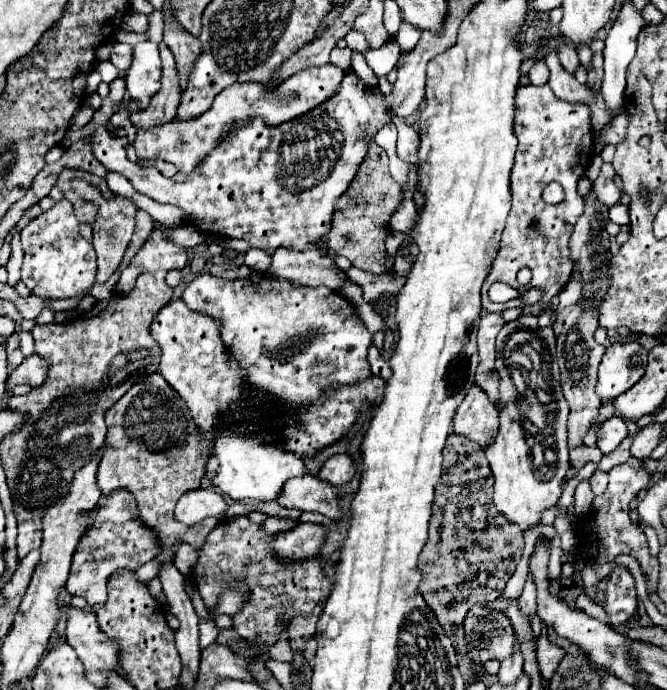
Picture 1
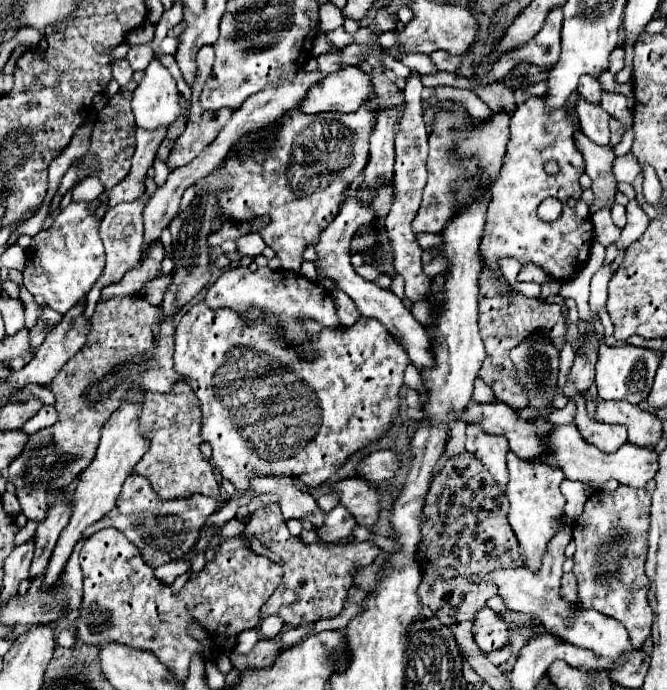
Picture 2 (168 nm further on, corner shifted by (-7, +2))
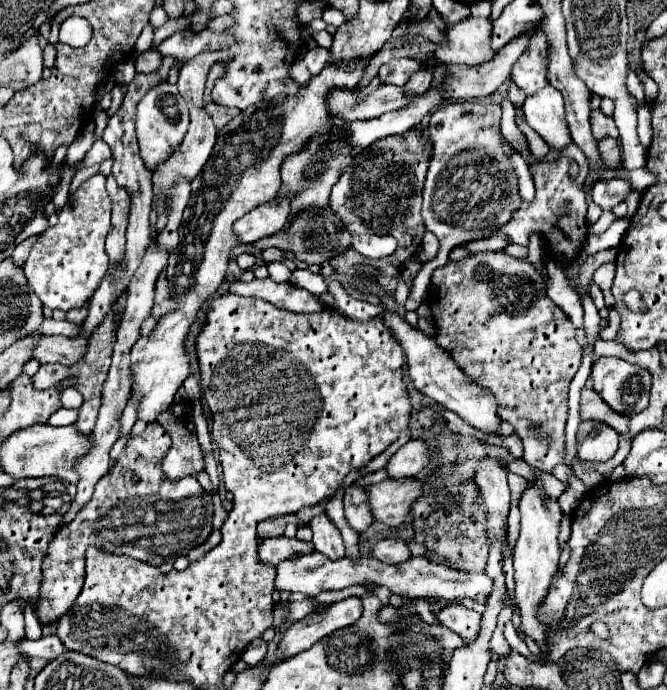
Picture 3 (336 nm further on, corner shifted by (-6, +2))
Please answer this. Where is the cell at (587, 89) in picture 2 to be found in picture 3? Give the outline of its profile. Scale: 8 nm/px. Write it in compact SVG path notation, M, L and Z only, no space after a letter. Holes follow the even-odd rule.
M602 109L590 113L590 123L592 123L592 133L594 133L596 141L602 139L604 135L608 135L608 137L616 137L616 139L618 139L618 129L616 129L614 119L608 117L608 115L604 115Z

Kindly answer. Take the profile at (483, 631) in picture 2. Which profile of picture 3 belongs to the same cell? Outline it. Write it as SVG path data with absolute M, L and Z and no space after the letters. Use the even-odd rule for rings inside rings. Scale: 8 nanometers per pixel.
M454 603L450 607L444 607L438 613L438 619L450 631L458 633L464 641L476 639L478 631L480 631L480 623L482 623L482 615L480 613L476 613L472 609L466 609L464 605L454 605Z

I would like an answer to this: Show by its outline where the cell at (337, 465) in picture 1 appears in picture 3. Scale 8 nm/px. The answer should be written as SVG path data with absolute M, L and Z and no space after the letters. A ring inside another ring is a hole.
M408 441L404 447L400 447L390 461L386 463L384 471L392 479L404 479L414 477L422 469L428 467L428 447L422 441Z

